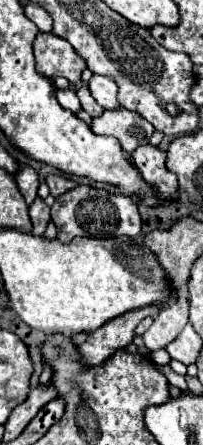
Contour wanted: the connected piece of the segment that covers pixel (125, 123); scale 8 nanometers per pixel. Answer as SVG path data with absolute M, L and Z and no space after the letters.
M118 108L114 112L104 110L102 116L94 118L90 128L94 134L106 134L118 138L126 154L132 154L138 146L148 144L150 136L154 134L154 126L148 120L126 108Z

